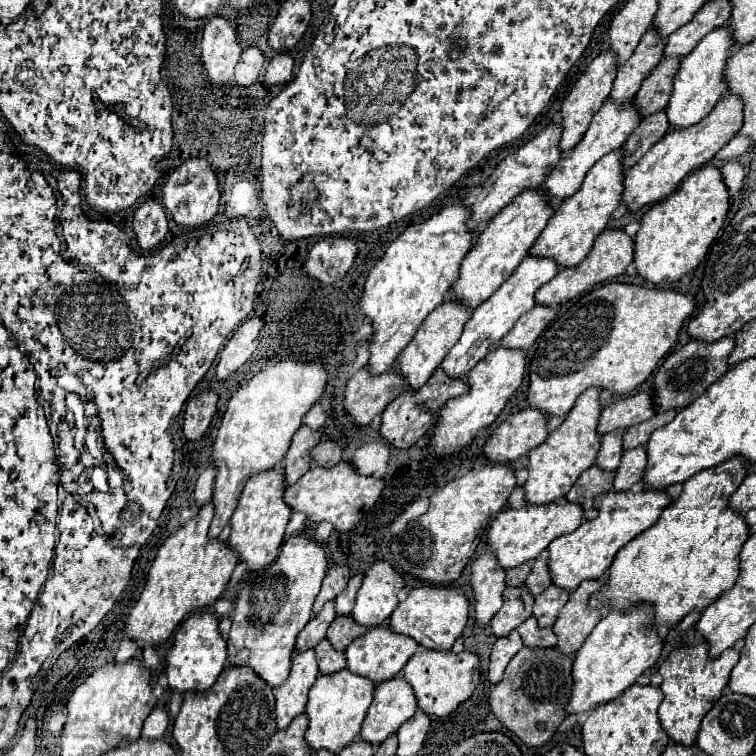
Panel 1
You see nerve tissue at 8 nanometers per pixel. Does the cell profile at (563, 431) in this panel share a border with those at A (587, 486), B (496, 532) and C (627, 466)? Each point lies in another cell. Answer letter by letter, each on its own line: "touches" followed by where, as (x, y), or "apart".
A: touches (576, 480)
B: touches (544, 503)
C: apart

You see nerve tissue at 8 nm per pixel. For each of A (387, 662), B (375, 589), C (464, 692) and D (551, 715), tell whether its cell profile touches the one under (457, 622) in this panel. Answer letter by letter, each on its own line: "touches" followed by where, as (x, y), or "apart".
A: touches (402, 635)
B: touches (392, 612)
C: touches (433, 650)
D: apart

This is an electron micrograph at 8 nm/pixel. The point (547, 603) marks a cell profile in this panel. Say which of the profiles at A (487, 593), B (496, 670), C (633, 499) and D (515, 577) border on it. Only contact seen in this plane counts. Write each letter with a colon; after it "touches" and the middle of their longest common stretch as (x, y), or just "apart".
A: apart
B: apart
C: touches (560, 587)
D: apart

